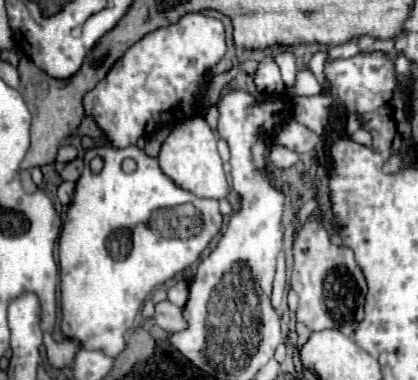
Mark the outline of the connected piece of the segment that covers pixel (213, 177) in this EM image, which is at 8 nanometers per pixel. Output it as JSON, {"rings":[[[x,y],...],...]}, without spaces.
{"rings":[[[188,118],[176,124],[162,144],[158,162],[166,176],[170,176],[176,184],[180,184],[188,192],[194,192],[196,196],[220,200],[230,194],[230,186],[226,180],[226,172],[222,168],[214,134],[202,118]]]}

